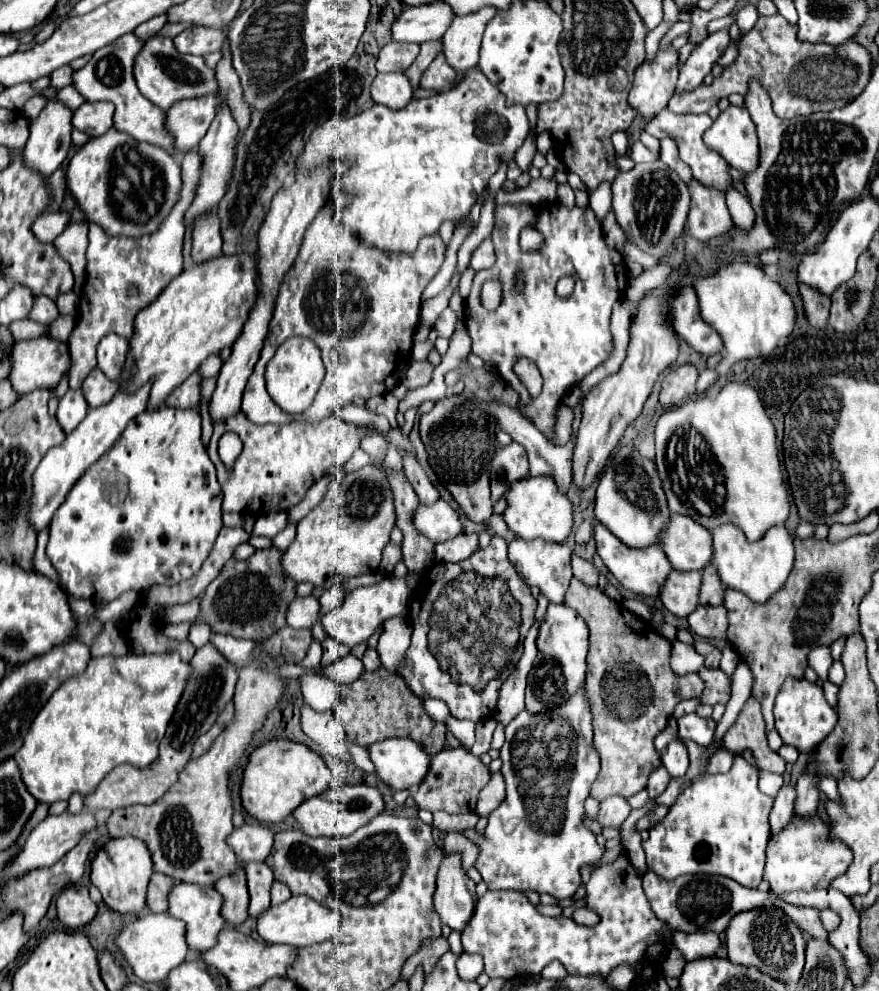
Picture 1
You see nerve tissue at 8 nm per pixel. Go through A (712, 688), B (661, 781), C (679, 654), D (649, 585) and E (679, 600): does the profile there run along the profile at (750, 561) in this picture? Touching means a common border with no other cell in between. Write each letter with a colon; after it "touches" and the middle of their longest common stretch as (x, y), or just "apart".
A: apart
B: apart
C: apart
D: apart
E: apart

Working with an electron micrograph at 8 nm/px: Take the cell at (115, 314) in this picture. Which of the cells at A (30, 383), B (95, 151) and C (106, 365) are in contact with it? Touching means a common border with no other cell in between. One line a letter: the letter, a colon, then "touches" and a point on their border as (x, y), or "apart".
A: touches (71, 358)
B: touches (159, 224)
C: touches (103, 338)

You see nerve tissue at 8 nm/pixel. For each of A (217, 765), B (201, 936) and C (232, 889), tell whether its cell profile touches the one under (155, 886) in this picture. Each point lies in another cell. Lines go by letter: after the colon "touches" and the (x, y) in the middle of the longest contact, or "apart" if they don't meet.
A: touches (165, 875)
B: touches (167, 896)
C: apart

